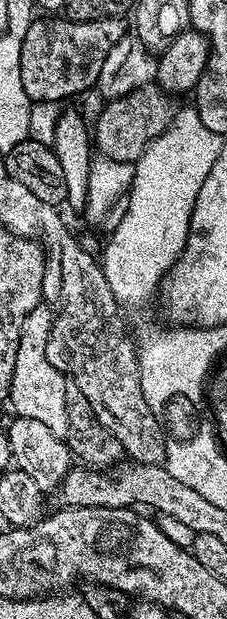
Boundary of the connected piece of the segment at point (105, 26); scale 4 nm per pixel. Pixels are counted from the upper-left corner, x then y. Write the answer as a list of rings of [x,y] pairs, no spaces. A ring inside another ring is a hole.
[[[120,16],[87,22],[68,18],[34,18],[29,23],[23,38],[23,50],[19,54],[19,74],[23,78],[23,90],[27,90],[27,98],[31,102],[57,104],[88,88],[92,89],[99,78],[99,70],[103,70],[107,54],[111,54],[115,42],[122,40],[125,35],[127,24]]]

